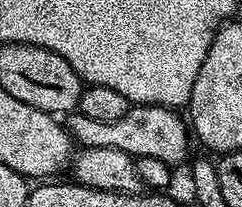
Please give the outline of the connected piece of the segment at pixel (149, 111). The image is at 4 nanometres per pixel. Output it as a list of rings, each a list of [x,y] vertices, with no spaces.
[[[133,104],[130,105],[127,116],[123,116],[120,120],[111,120],[111,124],[99,124],[99,120],[91,120],[80,112],[73,112],[64,119],[63,125],[69,131],[69,137],[78,147],[119,148],[137,158],[155,156],[155,160],[163,160],[170,168],[173,168],[176,167],[176,162],[190,157],[189,138],[191,142],[191,130],[186,119],[182,115],[181,119],[177,114],[180,113],[176,109],[167,106],[138,106]]]

